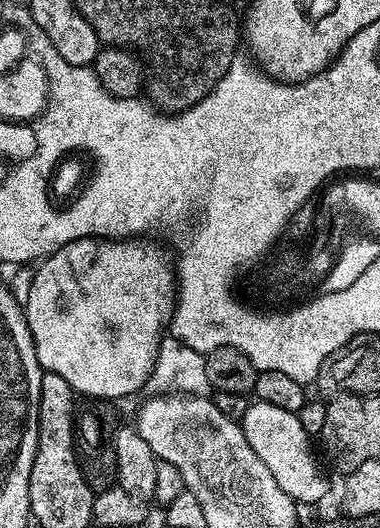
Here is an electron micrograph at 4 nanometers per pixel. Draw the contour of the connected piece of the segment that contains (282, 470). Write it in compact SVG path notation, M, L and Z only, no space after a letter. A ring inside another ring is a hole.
M260 400L251 402L242 416L242 430L249 446L263 460L280 489L297 504L316 505L327 491L327 483L320 477L314 453L310 447L309 433L304 431L297 413L284 411Z

